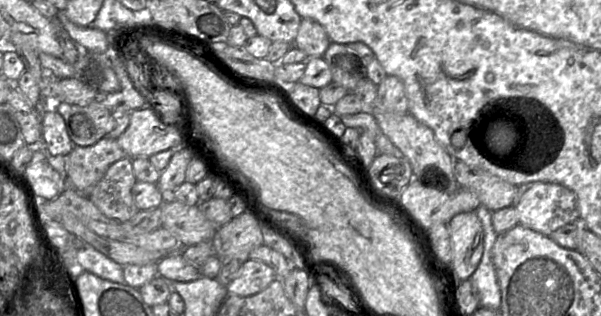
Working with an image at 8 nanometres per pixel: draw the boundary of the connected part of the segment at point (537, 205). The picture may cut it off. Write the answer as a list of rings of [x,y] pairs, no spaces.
[[[533,182],[518,186],[511,206],[518,213],[519,224],[545,236],[567,224],[579,221],[579,206],[575,193],[558,183]]]

